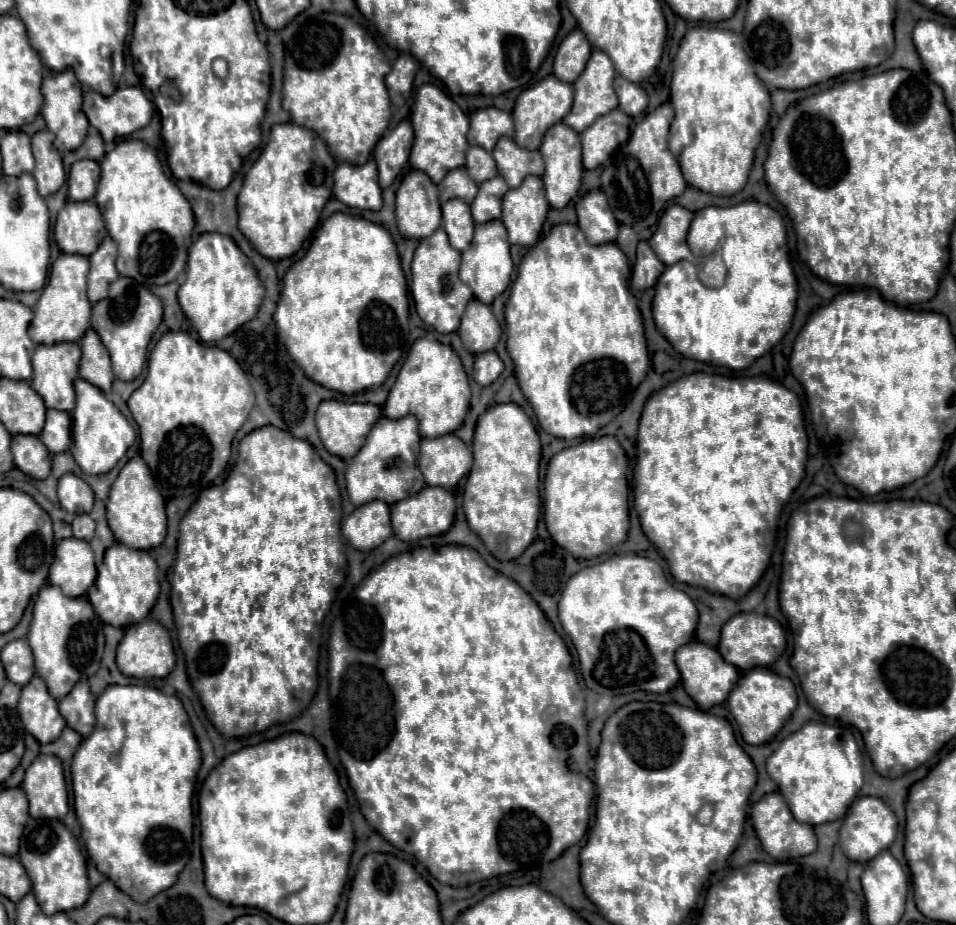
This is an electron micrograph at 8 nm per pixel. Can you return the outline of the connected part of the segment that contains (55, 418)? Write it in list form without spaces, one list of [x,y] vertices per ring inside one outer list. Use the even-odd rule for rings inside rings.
[[[50,409],[46,413],[46,425],[40,433],[50,453],[64,453],[72,443],[72,417],[66,411]]]

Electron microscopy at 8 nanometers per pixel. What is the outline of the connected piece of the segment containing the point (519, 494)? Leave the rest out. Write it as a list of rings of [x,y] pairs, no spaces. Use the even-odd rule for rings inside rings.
[[[516,403],[492,405],[480,415],[474,433],[474,465],[464,489],[468,525],[500,561],[512,561],[536,539],[540,517],[540,441],[536,427]]]

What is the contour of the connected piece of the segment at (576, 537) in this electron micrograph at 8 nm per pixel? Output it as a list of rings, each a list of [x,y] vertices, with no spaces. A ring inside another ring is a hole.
[[[616,437],[586,439],[556,453],[544,481],[544,519],[552,539],[578,559],[598,557],[628,537],[626,453]]]

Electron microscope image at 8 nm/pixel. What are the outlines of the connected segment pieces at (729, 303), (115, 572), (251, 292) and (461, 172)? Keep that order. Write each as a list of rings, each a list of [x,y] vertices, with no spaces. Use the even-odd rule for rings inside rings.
[[[744,201],[734,207],[706,207],[694,215],[688,247],[696,253],[712,241],[718,243],[728,267],[726,283],[720,289],[702,285],[690,261],[666,267],[652,301],[654,321],[680,355],[716,367],[746,369],[770,351],[792,325],[798,289],[788,259],[784,221],[778,211],[758,201]]]
[[[116,543],[104,555],[104,563],[98,569],[96,585],[92,585],[92,589],[88,589],[88,601],[92,603],[92,607],[96,609],[96,615],[106,625],[124,629],[128,625],[148,619],[150,609],[154,607],[154,603],[158,599],[158,593],[160,593],[158,565],[150,557],[150,553],[130,549],[122,543]]]
[[[204,233],[188,251],[186,281],[178,291],[184,315],[192,321],[204,343],[214,343],[250,321],[264,299],[264,287],[252,261],[240,251],[232,237]]]
[[[460,167],[460,169],[452,169],[444,179],[442,183],[438,185],[438,193],[440,193],[440,201],[448,201],[448,199],[462,199],[466,203],[472,203],[474,197],[476,197],[476,189],[478,185],[468,177],[466,169]]]

